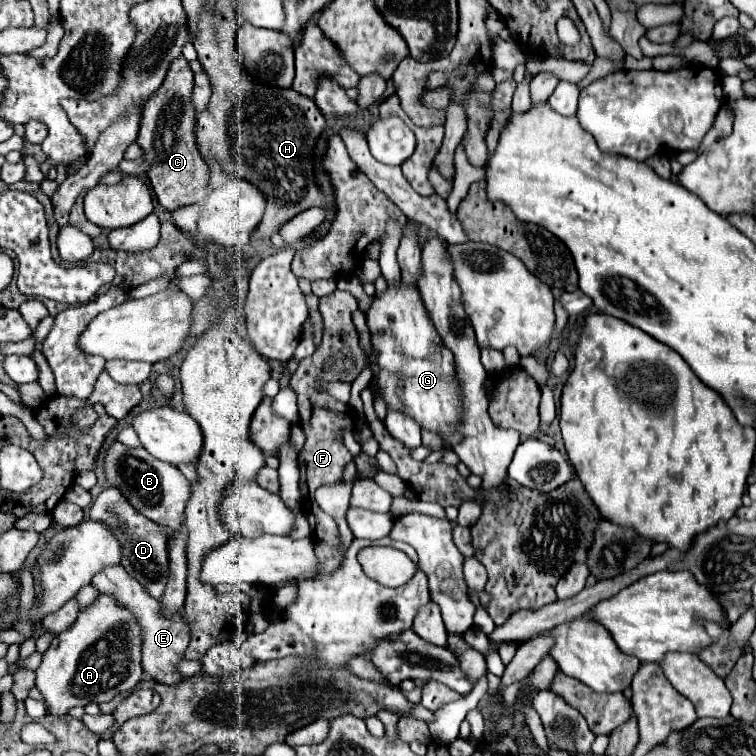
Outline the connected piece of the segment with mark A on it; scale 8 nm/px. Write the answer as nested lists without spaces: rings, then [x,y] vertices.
[[[99,596],[85,612],[79,614],[75,624],[67,630],[55,636],[49,650],[43,654],[43,662],[37,668],[37,680],[35,686],[43,694],[45,704],[49,706],[49,714],[55,718],[69,716],[69,710],[75,706],[87,706],[89,702],[101,704],[109,702],[121,692],[133,690],[137,682],[143,678],[141,668],[141,630],[135,624],[135,618],[129,610],[121,608],[111,600],[109,596]]]

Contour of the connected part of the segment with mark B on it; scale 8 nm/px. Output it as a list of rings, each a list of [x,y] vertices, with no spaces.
[[[119,440],[111,442],[105,464],[103,464],[105,476],[113,488],[119,488],[119,492],[127,498],[127,502],[137,508],[143,516],[149,520],[169,526],[171,530],[181,530],[185,520],[185,504],[191,494],[189,480],[181,474],[181,470],[173,464],[165,464],[163,460],[155,460],[147,450],[143,448],[129,448],[121,444]]]

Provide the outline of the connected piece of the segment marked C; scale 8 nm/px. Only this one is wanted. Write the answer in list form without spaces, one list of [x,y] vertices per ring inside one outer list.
[[[179,56],[159,90],[147,100],[143,108],[143,124],[139,126],[137,144],[143,150],[143,160],[149,162],[147,176],[155,190],[159,204],[173,212],[181,206],[197,204],[207,198],[209,188],[209,168],[201,160],[201,154],[195,144],[195,108],[191,108],[191,90],[193,90],[193,72],[185,56]]]

